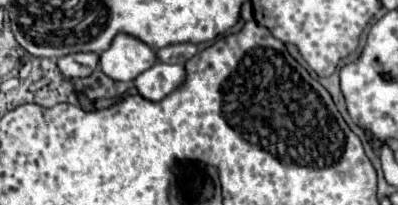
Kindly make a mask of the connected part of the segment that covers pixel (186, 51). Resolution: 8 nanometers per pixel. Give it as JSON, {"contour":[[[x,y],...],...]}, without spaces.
{"contour":[[[171,44],[171,46],[157,50],[157,58],[167,64],[185,64],[195,54],[197,54],[195,44]]]}

